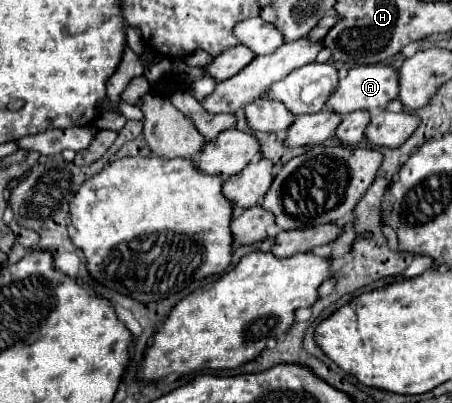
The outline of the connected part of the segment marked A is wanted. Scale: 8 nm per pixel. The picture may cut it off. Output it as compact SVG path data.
M356 66L340 80L328 106L338 114L354 110L384 110L400 92L400 74L392 66Z

